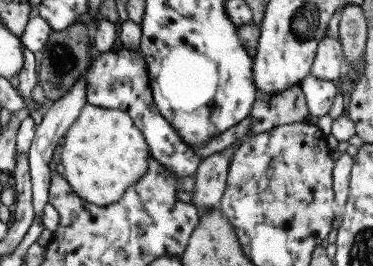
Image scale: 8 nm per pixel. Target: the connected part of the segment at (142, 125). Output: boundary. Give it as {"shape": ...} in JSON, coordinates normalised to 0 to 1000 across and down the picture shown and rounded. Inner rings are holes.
{"shape":[[[319,184],[271,203],[265,222],[252,222],[239,248],[228,293],[233,305],[233,387],[241,395],[268,398],[271,406],[319,410],[343,421],[354,444],[357,466],[386,504],[391,538],[399,545],[402,583],[418,594],[440,628],[461,639],[472,665],[485,673],[523,658],[531,635],[536,598],[517,568],[515,549],[504,545],[469,496],[461,466],[434,440],[426,410],[413,387],[408,335],[402,327],[397,256],[391,218],[370,188],[338,192],[335,199]]]}

